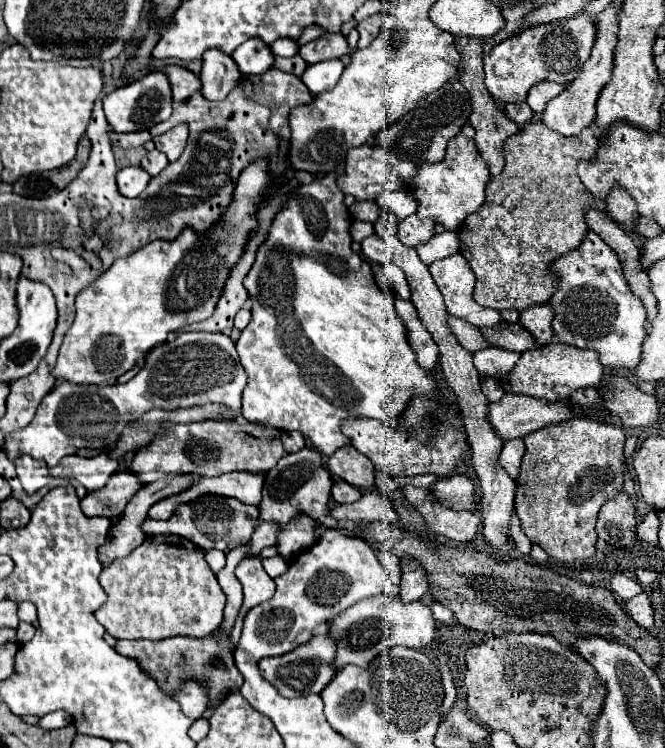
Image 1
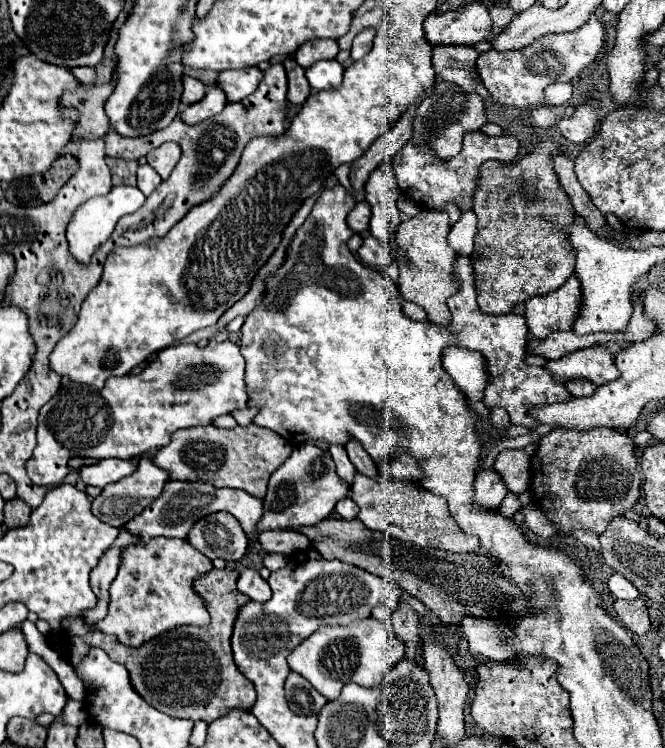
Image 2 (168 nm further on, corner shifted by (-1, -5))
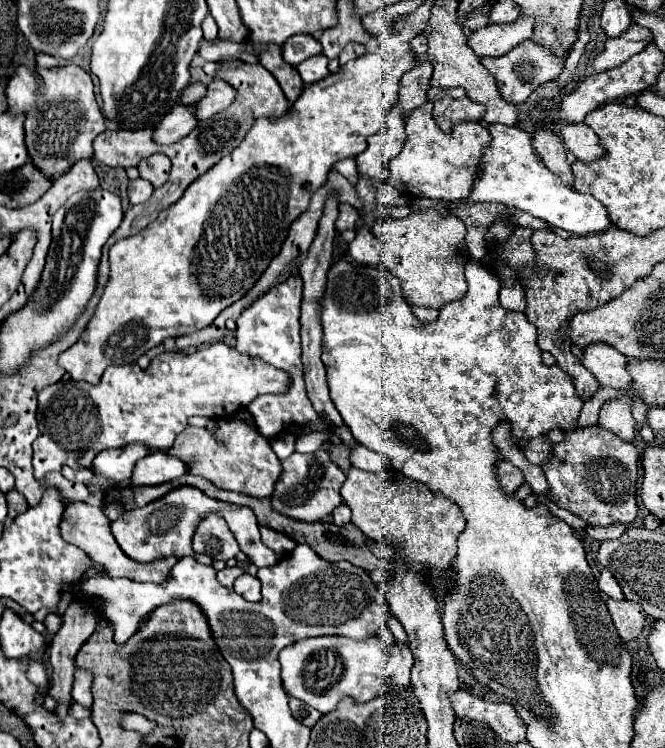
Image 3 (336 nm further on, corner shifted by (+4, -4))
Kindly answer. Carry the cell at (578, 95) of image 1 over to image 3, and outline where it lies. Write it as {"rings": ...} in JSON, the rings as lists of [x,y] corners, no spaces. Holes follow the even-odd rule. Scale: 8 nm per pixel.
{"rings":[[[569,123],[561,127],[561,137],[565,147],[579,159],[579,161],[595,161],[603,155],[599,139],[595,131],[591,131],[585,123]]]}

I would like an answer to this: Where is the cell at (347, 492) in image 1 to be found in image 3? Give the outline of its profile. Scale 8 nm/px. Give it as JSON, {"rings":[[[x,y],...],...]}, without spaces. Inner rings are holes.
{"rings":[[[341,503],[339,507],[335,507],[335,511],[333,511],[333,523],[335,525],[345,525],[345,523],[349,523],[349,519],[351,519],[351,509],[345,505],[345,503]]]}

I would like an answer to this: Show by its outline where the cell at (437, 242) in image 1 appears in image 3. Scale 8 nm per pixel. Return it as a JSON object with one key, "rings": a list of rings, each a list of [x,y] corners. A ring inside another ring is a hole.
{"rings":[[[489,125],[491,145],[483,153],[483,175],[475,183],[469,203],[503,203],[507,207],[515,207],[527,211],[557,229],[565,229],[571,235],[589,235],[605,231],[611,221],[607,209],[593,197],[585,193],[577,193],[561,183],[557,175],[553,175],[539,159],[531,145],[531,137],[519,129],[509,125]]]}

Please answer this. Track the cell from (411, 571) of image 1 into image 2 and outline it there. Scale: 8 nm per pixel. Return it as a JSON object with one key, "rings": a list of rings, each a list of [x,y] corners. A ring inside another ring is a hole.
{"rings":[[[404,602],[398,604],[398,610],[392,616],[392,628],[394,628],[396,636],[404,642],[408,660],[418,660],[418,654],[416,654],[416,648],[420,644],[418,620],[420,620],[418,614]]]}

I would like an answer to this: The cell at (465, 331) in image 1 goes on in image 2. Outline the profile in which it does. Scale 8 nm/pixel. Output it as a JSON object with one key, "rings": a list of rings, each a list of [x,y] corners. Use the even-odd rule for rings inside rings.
{"rings":[[[422,210],[420,214],[406,218],[400,222],[396,230],[396,262],[400,270],[398,288],[404,300],[422,306],[428,312],[428,320],[432,324],[444,326],[450,320],[450,312],[446,308],[446,300],[458,292],[460,282],[454,276],[454,262],[456,252],[448,244],[450,220],[446,212],[438,210]]]}

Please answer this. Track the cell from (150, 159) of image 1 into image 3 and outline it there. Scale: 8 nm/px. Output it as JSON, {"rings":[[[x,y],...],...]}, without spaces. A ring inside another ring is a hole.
{"rings":[[[137,177],[129,183],[129,201],[133,205],[145,203],[151,197],[151,193],[153,193],[153,187],[151,187],[151,183],[147,183],[147,179]]]}

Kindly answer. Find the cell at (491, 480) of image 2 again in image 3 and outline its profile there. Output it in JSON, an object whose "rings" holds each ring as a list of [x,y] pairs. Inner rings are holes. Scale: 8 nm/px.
{"rings":[[[499,461],[495,465],[495,471],[497,471],[497,481],[505,493],[513,495],[521,487],[523,473],[517,467],[513,467],[509,461]]]}

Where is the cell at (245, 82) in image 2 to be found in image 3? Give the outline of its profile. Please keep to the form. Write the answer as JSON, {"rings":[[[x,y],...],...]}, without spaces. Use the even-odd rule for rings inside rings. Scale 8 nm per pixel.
{"rings":[[[215,77],[207,85],[207,95],[197,103],[197,119],[203,121],[203,119],[213,117],[215,113],[225,111],[233,103],[235,95],[237,95],[237,91],[227,81]]]}

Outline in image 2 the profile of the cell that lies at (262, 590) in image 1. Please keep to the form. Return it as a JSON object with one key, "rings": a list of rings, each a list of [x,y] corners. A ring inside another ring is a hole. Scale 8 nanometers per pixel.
{"rings":[[[242,570],[238,588],[242,594],[246,594],[254,602],[268,602],[272,592],[268,588],[268,582],[256,572],[256,570]]]}

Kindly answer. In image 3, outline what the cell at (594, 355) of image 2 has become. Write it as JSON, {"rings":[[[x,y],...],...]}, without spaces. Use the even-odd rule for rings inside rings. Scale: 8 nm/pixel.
{"rings":[[[591,343],[583,349],[581,365],[595,375],[601,387],[627,389],[631,385],[631,377],[625,371],[625,363],[627,357],[607,343]]]}

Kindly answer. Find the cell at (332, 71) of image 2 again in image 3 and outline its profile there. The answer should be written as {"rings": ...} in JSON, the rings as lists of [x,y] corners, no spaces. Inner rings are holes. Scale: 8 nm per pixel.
{"rings":[[[315,55],[315,57],[309,57],[307,61],[303,61],[301,65],[297,65],[297,71],[299,71],[301,79],[307,85],[311,85],[311,83],[315,83],[315,81],[329,75],[327,63],[329,63],[329,59],[325,55]]]}

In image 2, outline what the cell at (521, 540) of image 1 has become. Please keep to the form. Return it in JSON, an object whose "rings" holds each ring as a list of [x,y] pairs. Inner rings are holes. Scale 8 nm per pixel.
{"rings":[[[509,492],[504,500],[501,502],[498,511],[508,518],[512,518],[516,511],[522,507],[521,503],[517,499],[517,495]]]}

